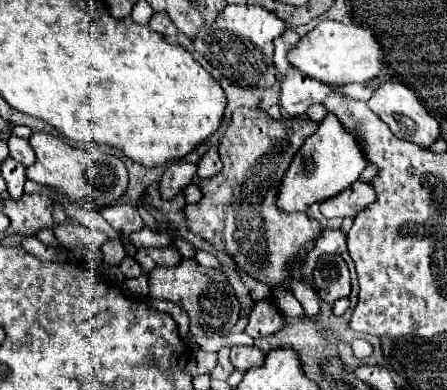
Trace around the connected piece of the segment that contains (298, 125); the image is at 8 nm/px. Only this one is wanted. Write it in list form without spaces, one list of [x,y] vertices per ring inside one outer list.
[[[235,110],[219,144],[223,170],[213,178],[197,180],[203,198],[197,204],[185,206],[185,216],[193,234],[229,252],[239,268],[269,286],[281,286],[289,274],[287,264],[295,264],[301,246],[321,234],[319,222],[309,220],[307,214],[281,214],[275,204],[277,182],[283,178],[283,174],[275,172],[289,166],[293,154],[315,130],[317,124],[311,120],[273,120],[265,110]]]

